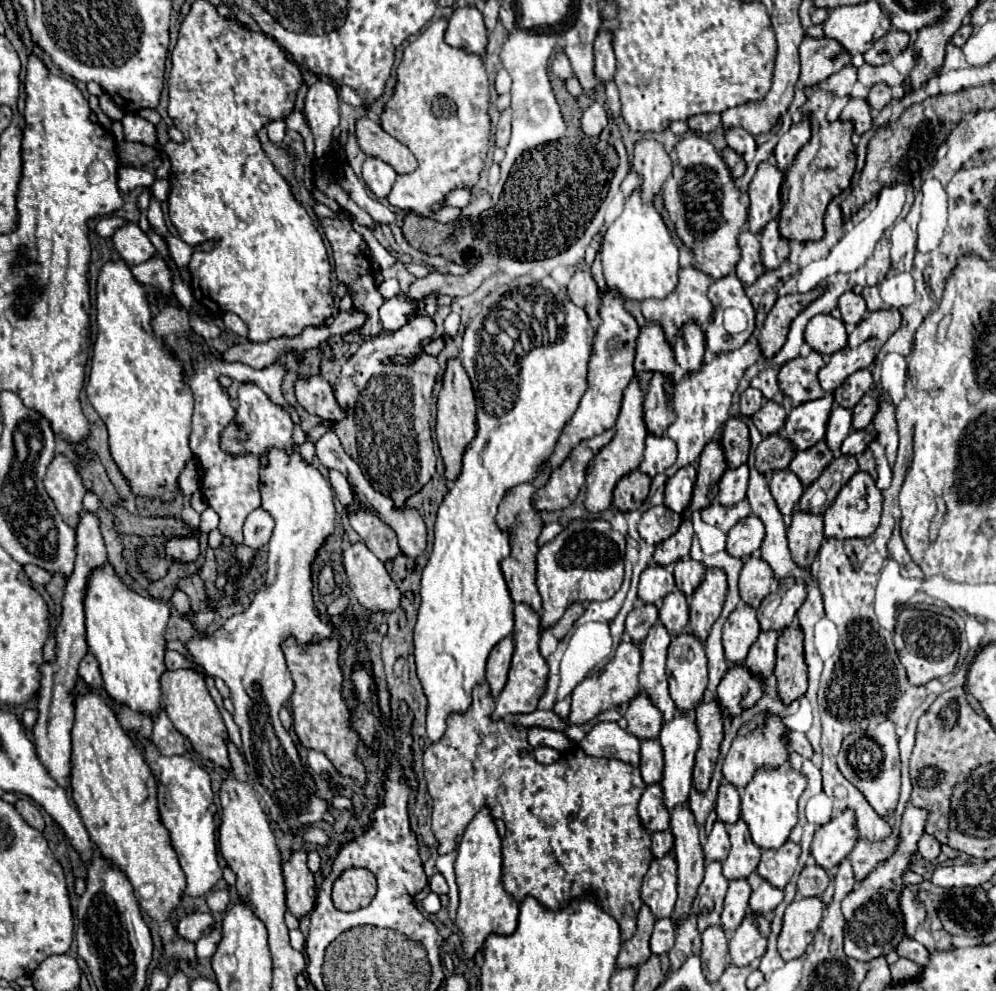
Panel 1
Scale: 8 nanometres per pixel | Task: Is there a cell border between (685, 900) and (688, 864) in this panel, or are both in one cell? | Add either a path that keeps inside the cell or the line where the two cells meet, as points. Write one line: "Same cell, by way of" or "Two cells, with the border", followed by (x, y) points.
Same cell, by way of (683, 882)

